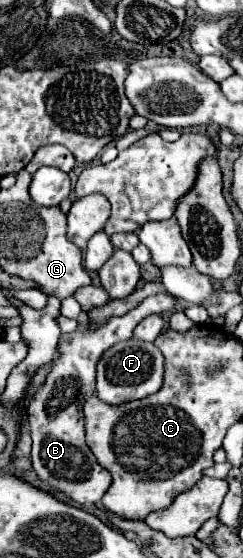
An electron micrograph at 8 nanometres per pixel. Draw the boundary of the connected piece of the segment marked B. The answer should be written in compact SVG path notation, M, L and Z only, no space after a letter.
M80 287L72 295L82 305L82 317L80 325L72 333L62 333L56 357L52 361L52 371L46 375L44 383L34 393L28 415L30 415L30 431L32 431L32 465L36 475L48 483L54 491L66 495L76 505L94 505L98 503L106 489L110 487L110 473L102 469L92 455L90 447L86 445L86 429L84 429L84 411L82 403L92 397L94 385L96 385L96 365L104 351L108 351L112 345L120 341L128 341L132 337L134 327L140 319L152 313L164 313L174 307L174 297L160 293L152 295L146 301L142 301L136 309L128 311L122 317L110 317L104 325L92 327L92 321L88 319L88 313L94 307L102 307L110 297L106 295L104 287Z

